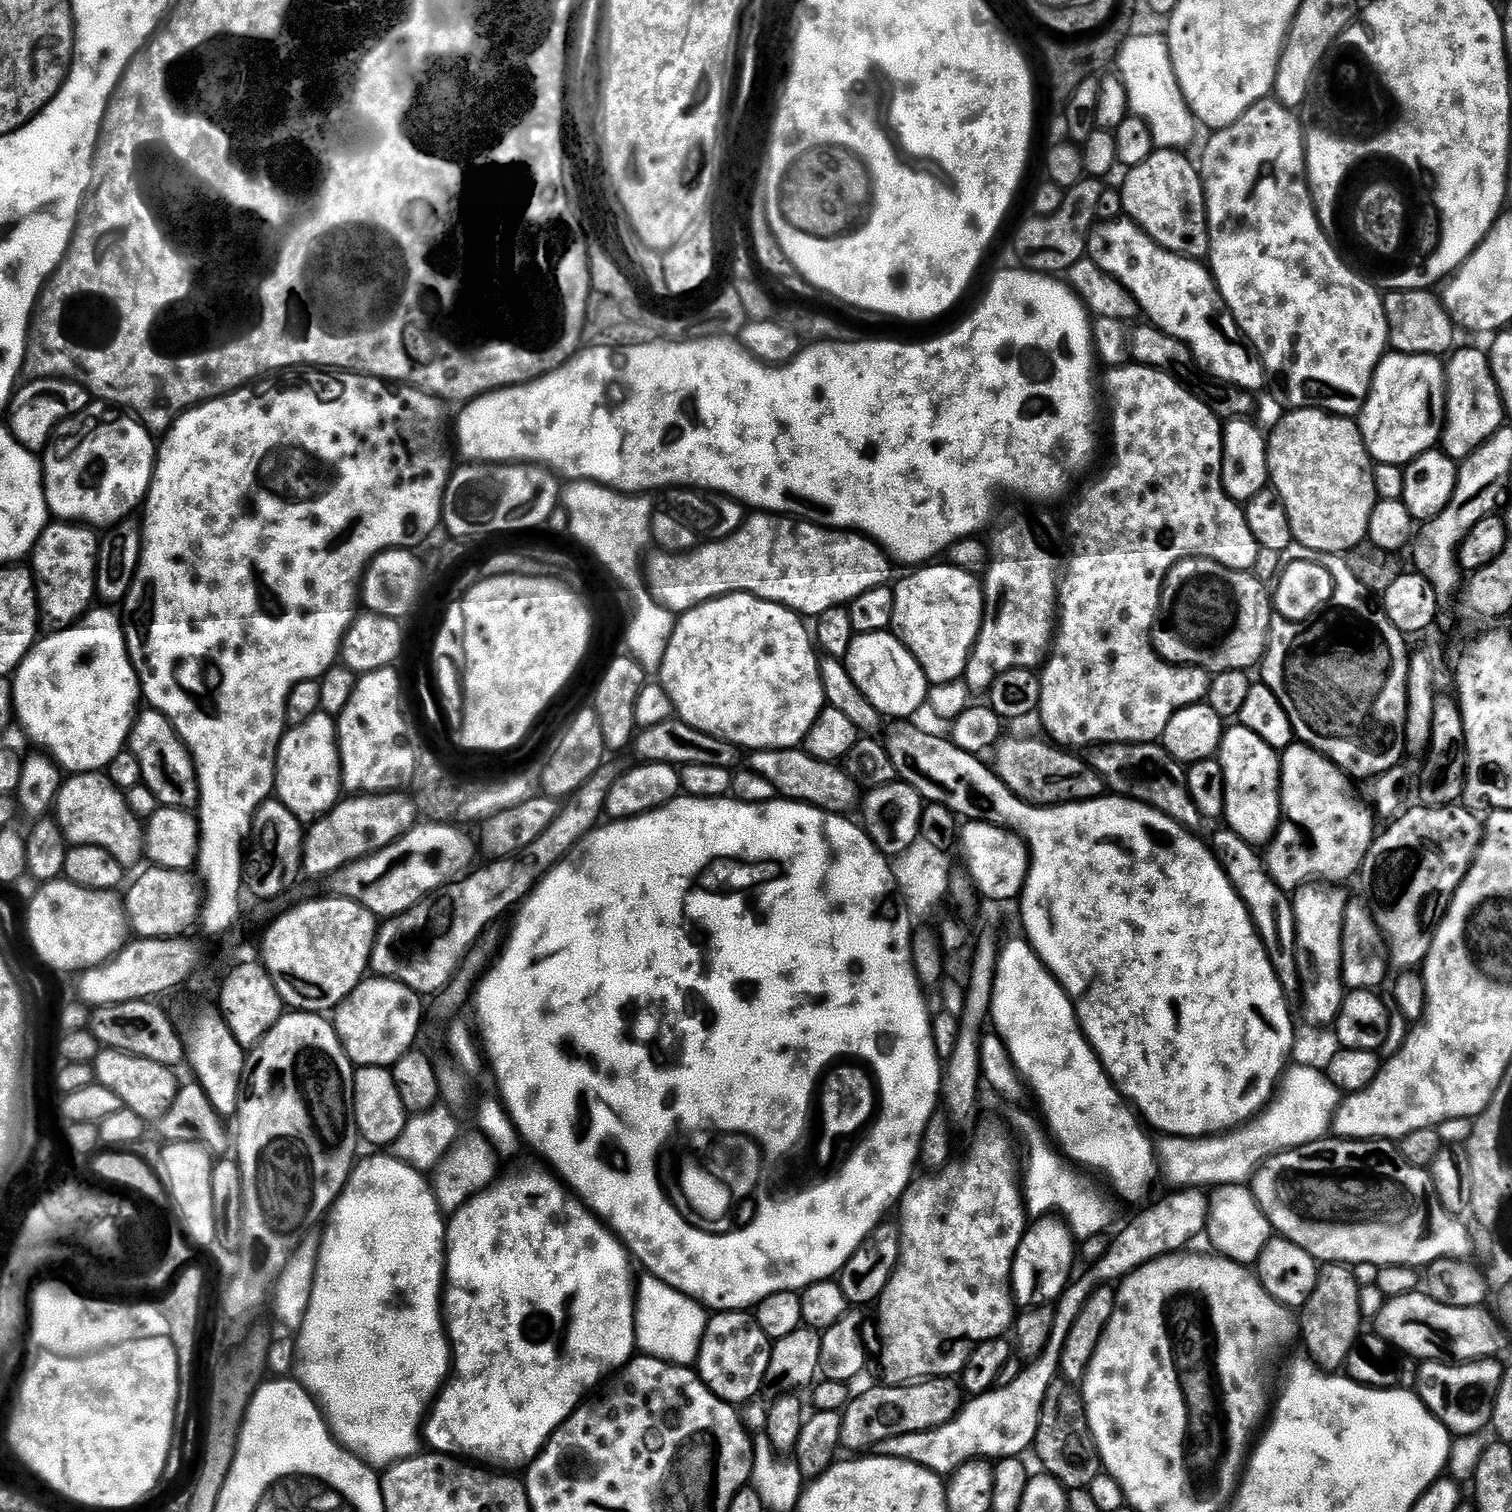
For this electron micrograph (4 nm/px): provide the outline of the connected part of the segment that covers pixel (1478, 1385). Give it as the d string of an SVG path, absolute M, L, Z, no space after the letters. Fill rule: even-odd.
M1499 1359L1469 1360L1467 1362L1441 1362L1430 1360L1419 1365L1415 1391L1420 1400L1456 1436L1469 1436L1489 1427L1492 1422L1494 1398L1498 1382L1505 1370Z

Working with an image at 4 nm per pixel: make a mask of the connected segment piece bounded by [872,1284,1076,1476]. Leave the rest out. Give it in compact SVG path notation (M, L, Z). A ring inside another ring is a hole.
M1070 1284L1064 1290L1064 1294L1060 1296L1060 1299L1055 1305L1055 1320L1053 1335L1050 1338L1050 1342L1047 1343L1046 1350L1036 1360L1031 1361L1028 1365L1025 1365L1014 1382L1004 1387L994 1387L992 1390L985 1392L980 1396L975 1396L969 1399L966 1403L957 1411L951 1420L948 1420L942 1427L932 1428L930 1431L915 1432L914 1434L898 1435L894 1438L884 1439L882 1442L878 1442L873 1445L873 1453L882 1457L897 1457L899 1460L912 1461L916 1465L922 1465L924 1468L931 1470L939 1476L950 1476L953 1472L956 1472L967 1461L976 1459L997 1460L1004 1459L1006 1457L1019 1456L1024 1454L1024 1451L1028 1451L1035 1445L1037 1430L1038 1430L1038 1418L1041 1416L1041 1404L1045 1401L1046 1394L1049 1392L1049 1387L1052 1383L1055 1383L1055 1375L1044 1374L1044 1366L1049 1362L1051 1356L1055 1355L1059 1345L1059 1337L1063 1333L1064 1316L1070 1302L1070 1297L1075 1294L1075 1285Z

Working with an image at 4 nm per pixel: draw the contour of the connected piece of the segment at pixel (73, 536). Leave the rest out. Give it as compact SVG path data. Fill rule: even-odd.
M52 522L44 529L30 557L33 569L40 568L42 608L56 626L71 626L88 615L97 599L97 577L102 565L102 548L97 529L79 522Z

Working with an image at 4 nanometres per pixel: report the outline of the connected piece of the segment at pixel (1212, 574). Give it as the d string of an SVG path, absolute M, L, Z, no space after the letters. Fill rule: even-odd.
M1197 558L1195 560L1181 560L1172 569L1169 570L1167 578L1164 580L1164 591L1160 593L1160 609L1156 615L1156 621L1152 627L1152 645L1156 648L1156 653L1169 664L1183 666L1185 668L1201 668L1204 672L1215 674L1217 672L1229 672L1238 670L1239 672L1248 672L1255 669L1264 659L1264 649L1268 647L1268 637L1272 627L1272 618L1274 615L1274 600L1270 595L1269 589L1253 575L1251 571L1239 572L1230 570L1218 562L1207 558Z

